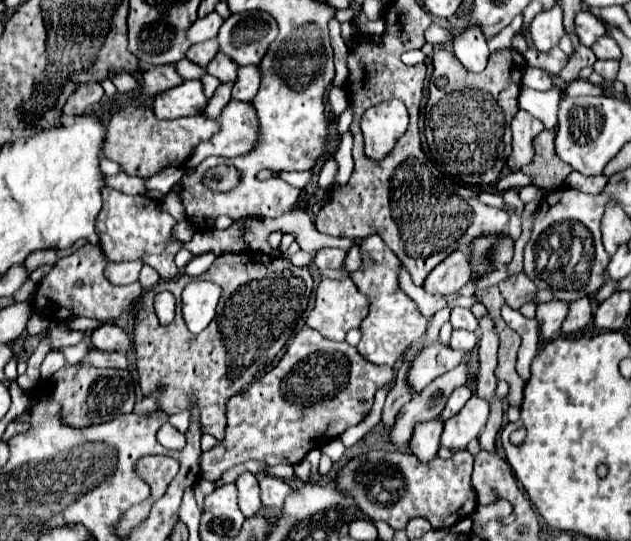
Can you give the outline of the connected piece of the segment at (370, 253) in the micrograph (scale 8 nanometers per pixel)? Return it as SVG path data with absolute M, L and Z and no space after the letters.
M368 236L358 242L362 254L362 266L350 272L348 278L358 286L358 290L368 298L368 316L364 318L360 330L362 340L358 344L358 354L372 364L392 366L400 354L426 332L426 318L422 316L418 304L398 286L398 276L402 262L378 236Z

